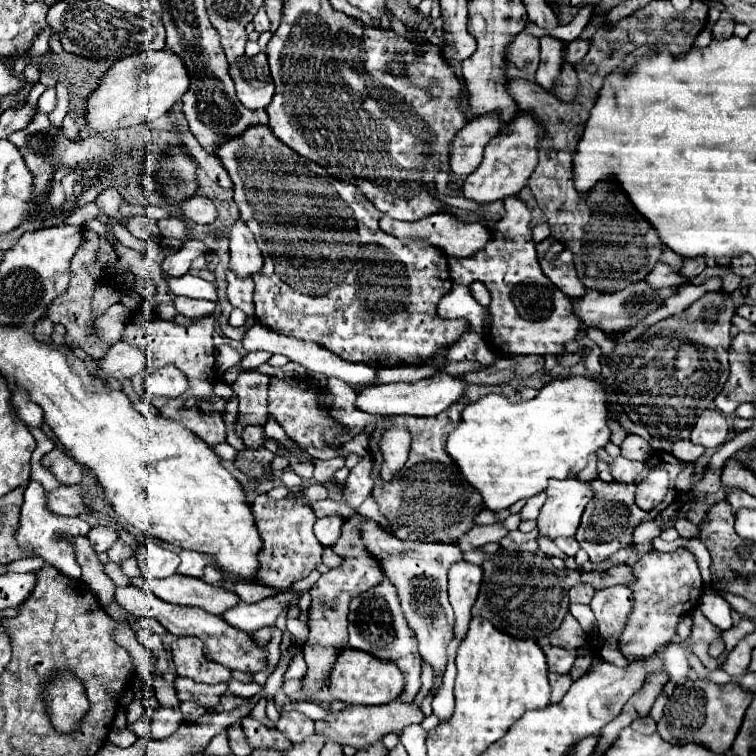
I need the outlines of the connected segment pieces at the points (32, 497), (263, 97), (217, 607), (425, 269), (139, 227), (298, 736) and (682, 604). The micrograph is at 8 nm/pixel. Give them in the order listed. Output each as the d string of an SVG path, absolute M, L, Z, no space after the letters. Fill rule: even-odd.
M31 481L25 489L25 503L21 507L21 519L19 519L19 529L17 529L17 541L21 549L45 559L49 565L55 565L63 575L69 575L73 579L81 577L81 567L75 561L73 547L63 539L65 535L87 535L89 533L89 523L85 521L69 521L69 517L57 517L45 509L45 489L41 483ZM59 533L59 539L53 539L53 535Z
M261 51L255 57L241 57L239 63L229 65L229 77L235 83L237 97L247 109L263 109L269 105L275 85L269 73L267 55Z
M177 573L167 579L145 579L139 575L131 579L131 585L167 603L185 605L185 607L201 607L213 615L221 615L229 607L235 607L237 603L241 603L241 599L231 591L207 585L201 579L181 577Z
M253 125L245 129L231 141L217 145L213 155L227 169L235 185L235 203L241 211L241 219L255 233L255 241L263 253L265 265L259 277L253 279L255 317L261 325L283 335L317 341L345 361L365 363L371 367L387 367L389 363L425 363L437 351L447 349L469 329L465 319L445 321L437 315L439 299L451 289L449 279L439 279L447 277L447 255L429 241L395 239L383 233L379 227L381 213L353 183L349 183L349 189L345 189L343 181L337 181L337 177L329 175L325 167L303 159L279 139L275 139L267 125Z
M145 215L143 217L131 217L127 223L127 229L133 237L143 239L143 241L153 239L153 231L159 231L157 221L153 221L151 217L145 217Z
M289 711L289 713L281 713L279 721L277 721L277 729L293 743L303 741L305 737L313 735L313 721L297 711Z
M687 549L675 553L649 551L633 565L635 581L629 585L633 591L633 609L627 617L623 633L617 637L617 649L631 659L645 659L669 645L675 637L675 629L681 615L687 615L699 605L703 593L703 581L699 575L697 559Z

